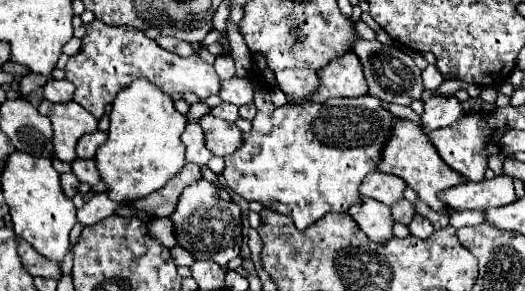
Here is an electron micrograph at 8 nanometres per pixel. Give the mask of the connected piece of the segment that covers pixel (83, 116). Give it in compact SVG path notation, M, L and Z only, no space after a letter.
M42 100L40 114L48 116L54 130L54 154L62 162L72 162L76 158L76 142L80 136L96 132L98 120L80 104L66 102L66 104L54 104L48 100Z

